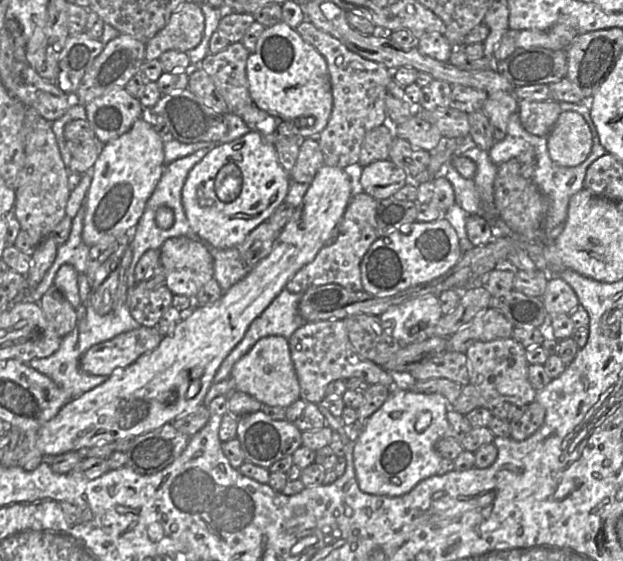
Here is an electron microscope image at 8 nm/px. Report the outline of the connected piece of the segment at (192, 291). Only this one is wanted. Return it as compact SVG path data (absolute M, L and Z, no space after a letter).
M187 236L167 239L159 249L160 265L165 270L165 285L174 295L184 295L194 299L199 291L213 278L213 259L201 241Z

